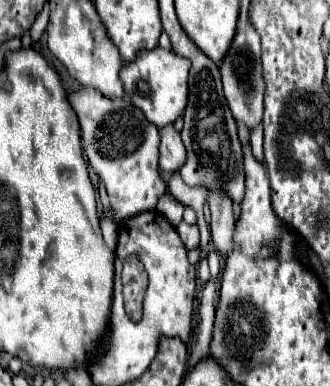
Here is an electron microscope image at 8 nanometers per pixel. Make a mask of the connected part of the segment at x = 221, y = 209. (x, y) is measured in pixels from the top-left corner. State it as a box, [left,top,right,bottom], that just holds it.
[209,189,233,257]

